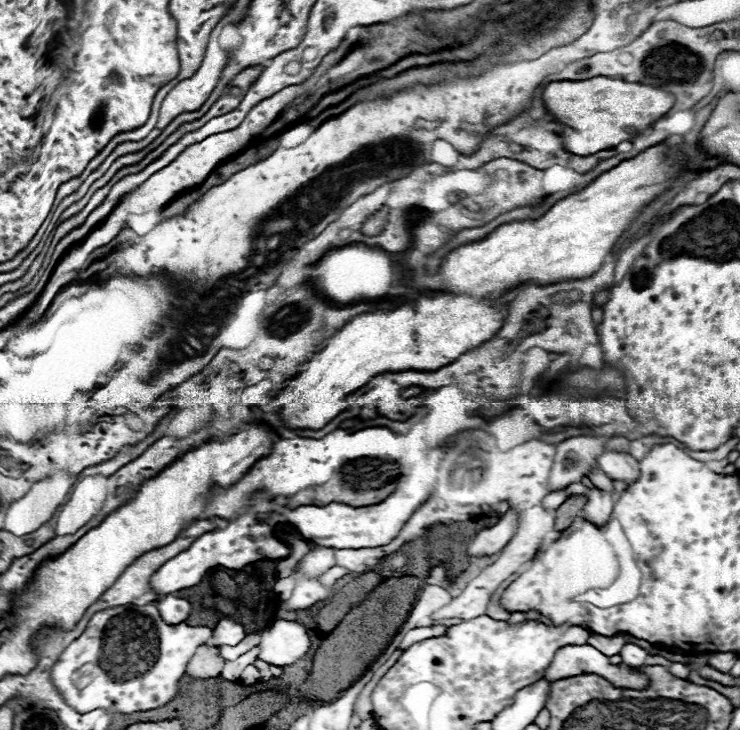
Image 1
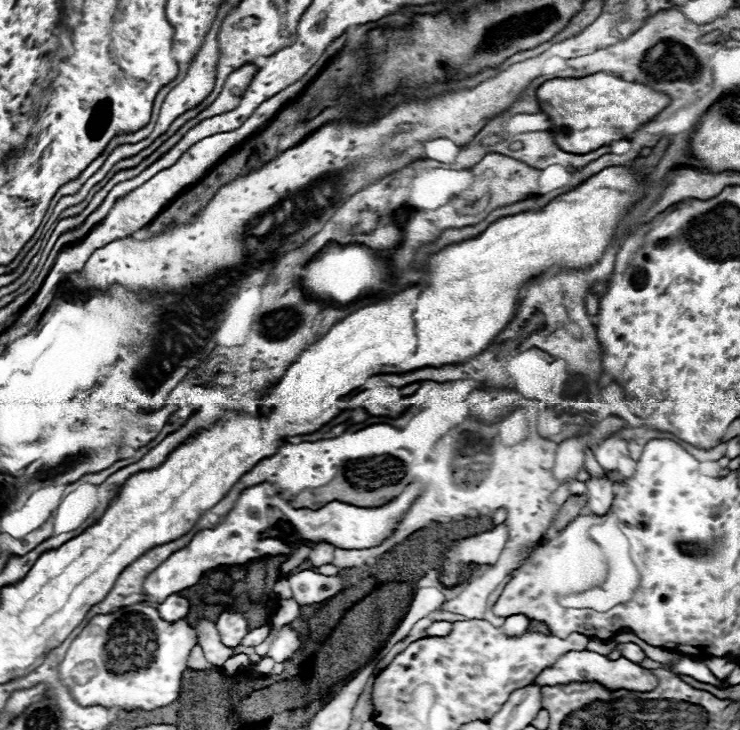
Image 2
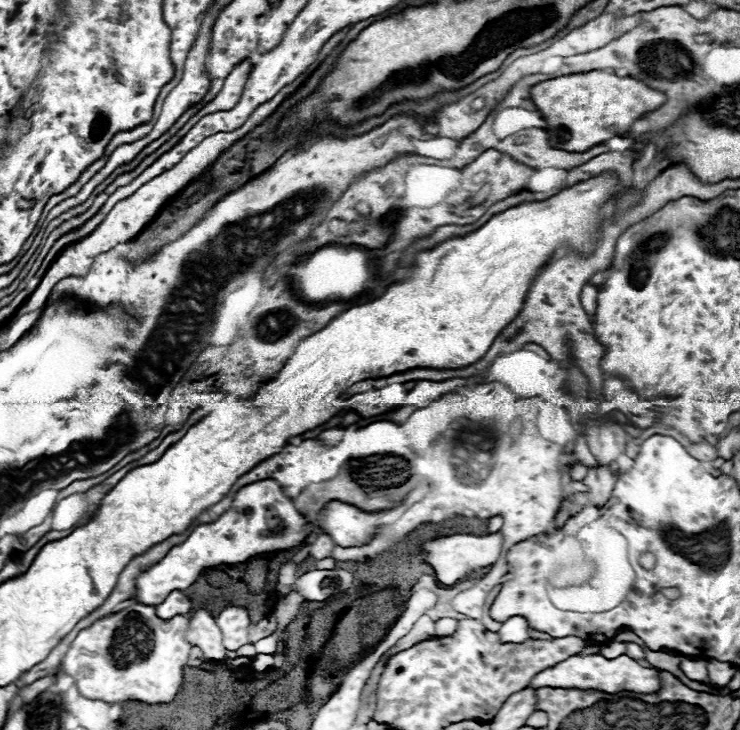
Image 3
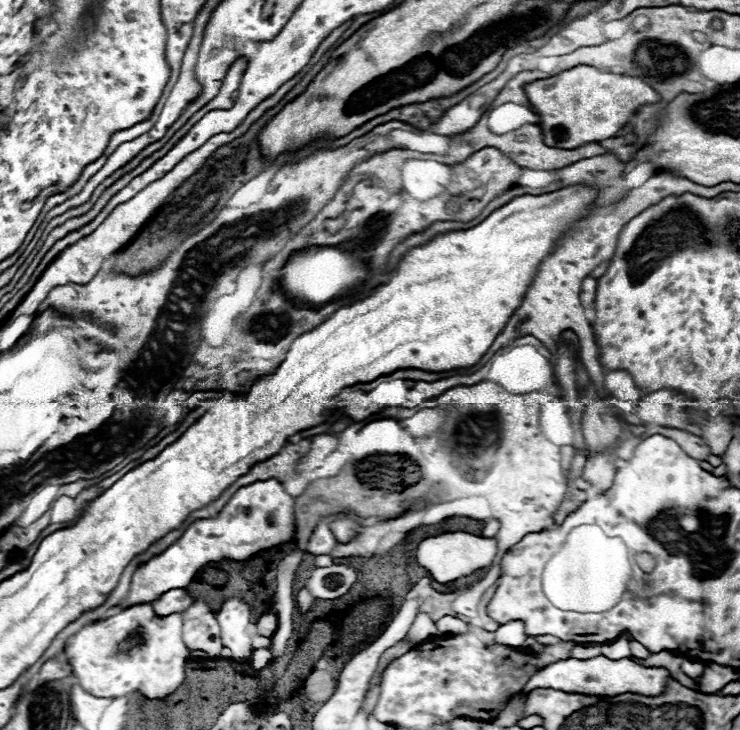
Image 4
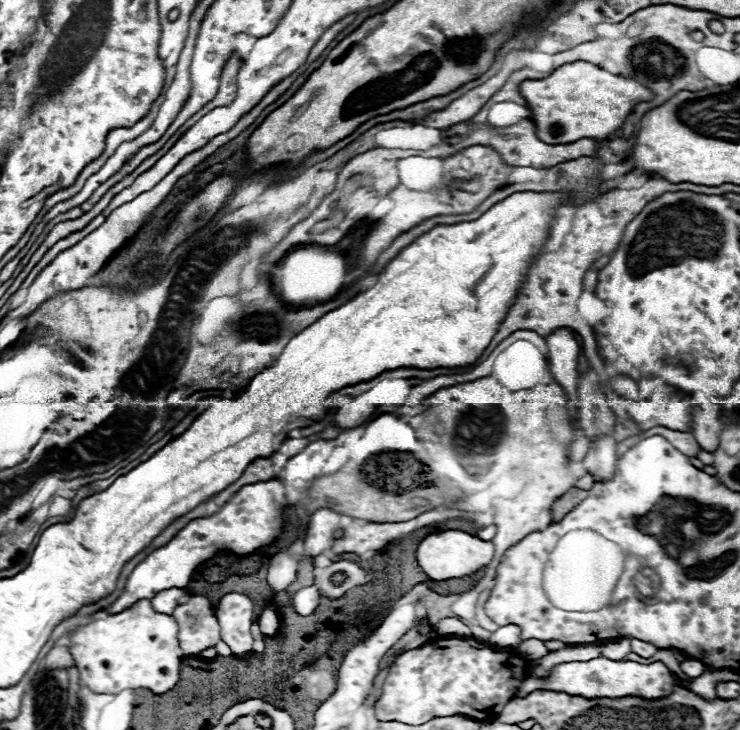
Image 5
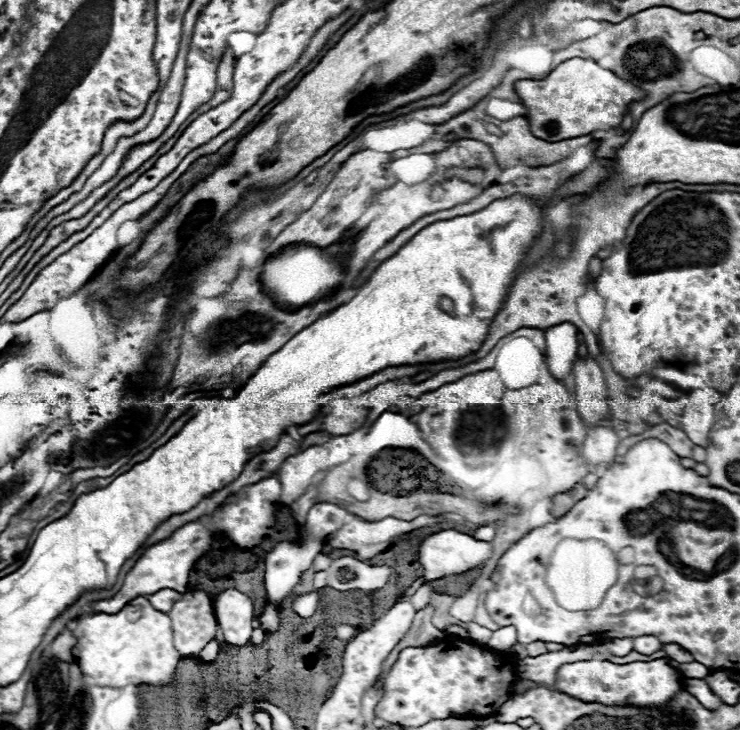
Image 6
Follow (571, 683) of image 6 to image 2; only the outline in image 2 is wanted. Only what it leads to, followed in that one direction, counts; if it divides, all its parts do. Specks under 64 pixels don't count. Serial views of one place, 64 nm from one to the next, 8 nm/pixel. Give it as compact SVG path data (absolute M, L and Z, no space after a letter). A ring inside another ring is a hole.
M582 650L582 652L568 652L564 654L552 668L546 668L536 676L534 684L544 686L544 684L570 684L572 680L596 680L598 684L604 684L604 688L632 688L634 692L650 692L656 688L656 676L652 670L642 668L640 664L634 664L626 658L610 660L598 652Z

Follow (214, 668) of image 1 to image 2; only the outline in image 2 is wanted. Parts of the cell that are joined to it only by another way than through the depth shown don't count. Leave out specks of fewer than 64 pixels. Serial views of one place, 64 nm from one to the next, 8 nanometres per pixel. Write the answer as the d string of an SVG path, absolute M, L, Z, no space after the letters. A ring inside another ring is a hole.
M200 646L192 648L192 656L188 658L188 668L192 670L208 670L208 668L218 668L214 664L210 664L206 658L204 658L204 652Z

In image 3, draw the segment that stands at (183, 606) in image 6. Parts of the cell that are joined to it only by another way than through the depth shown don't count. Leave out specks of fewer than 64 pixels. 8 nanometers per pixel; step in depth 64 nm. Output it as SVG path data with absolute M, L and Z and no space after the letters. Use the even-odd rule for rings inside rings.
M196 610L188 620L188 632L186 640L192 646L198 646L206 660L212 662L224 662L226 660L226 648L222 646L222 634L216 624L216 620L206 610Z

